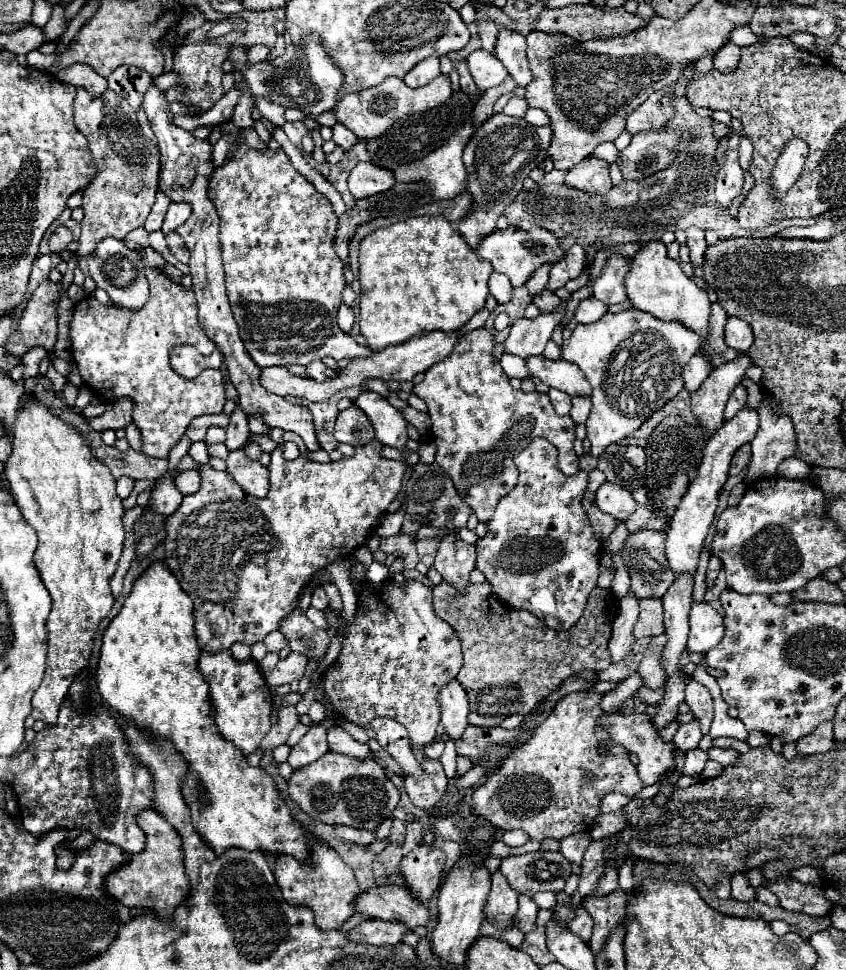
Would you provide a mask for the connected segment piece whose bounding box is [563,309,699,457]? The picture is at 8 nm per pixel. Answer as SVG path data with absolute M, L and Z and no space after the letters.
M625 309L621 313L605 313L595 323L579 323L573 335L563 341L563 359L579 365L585 379L591 385L593 409L587 419L587 439L591 441L591 455L597 457L609 443L617 443L631 435L643 421L647 421L657 409L673 399L683 389L683 367L693 353L699 351L699 335L679 321L661 321L655 315Z

